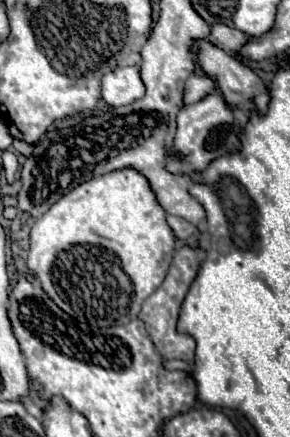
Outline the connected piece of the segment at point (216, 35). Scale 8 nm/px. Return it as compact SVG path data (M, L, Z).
M210 24L208 40L214 42L218 48L226 50L228 54L236 54L248 42L248 36L226 24Z

